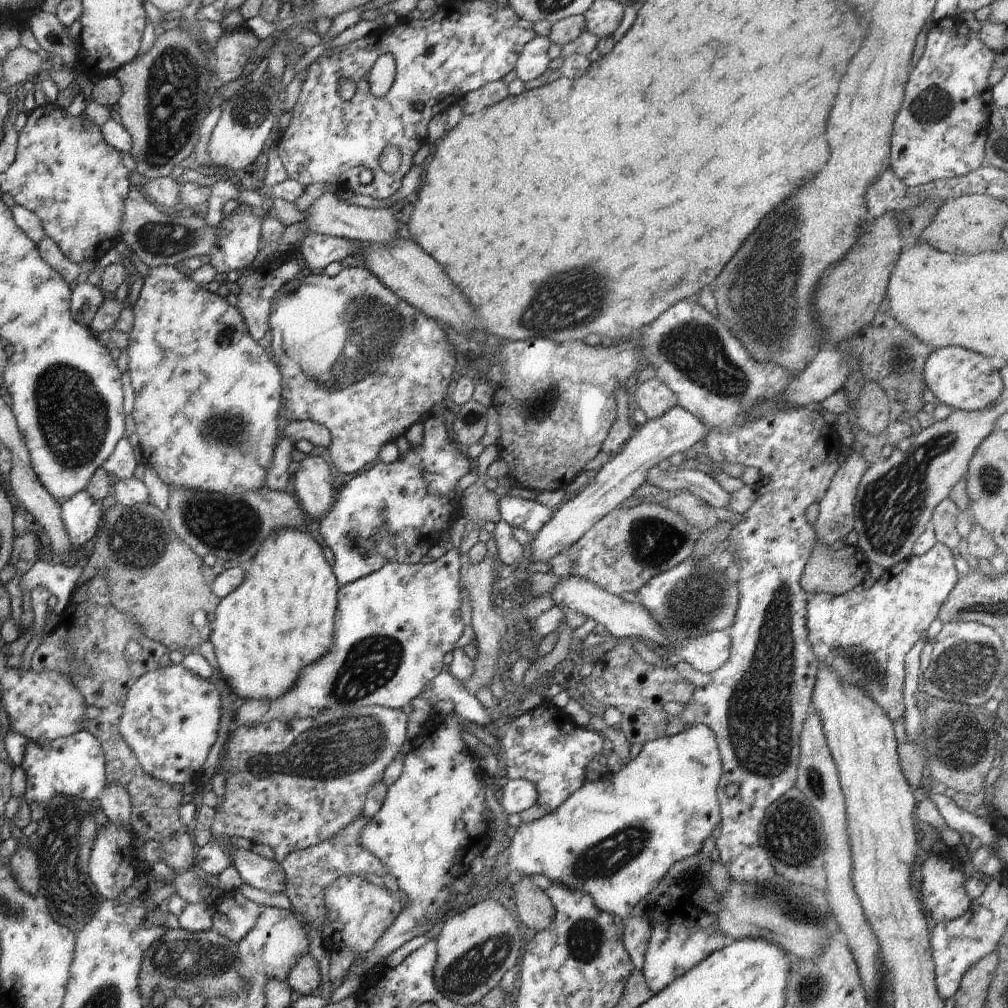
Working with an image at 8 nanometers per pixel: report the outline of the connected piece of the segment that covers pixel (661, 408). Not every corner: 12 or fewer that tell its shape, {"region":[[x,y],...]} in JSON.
{"region":[[658,378],[637,385],[634,396],[650,420],[678,405]]}

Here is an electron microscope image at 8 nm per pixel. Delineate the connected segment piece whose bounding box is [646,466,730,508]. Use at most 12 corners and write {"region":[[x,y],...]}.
{"region":[[696,469],[648,470],[662,490],[689,490],[714,508],[728,508],[730,493]]}

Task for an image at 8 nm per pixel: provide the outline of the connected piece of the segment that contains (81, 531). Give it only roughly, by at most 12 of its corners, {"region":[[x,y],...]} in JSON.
{"region":[[84,490],[60,510],[74,549],[90,547],[104,516]]}

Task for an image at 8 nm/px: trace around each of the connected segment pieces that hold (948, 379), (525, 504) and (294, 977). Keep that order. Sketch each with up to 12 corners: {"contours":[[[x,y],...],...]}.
{"contours":[[[932,351],[924,384],[941,403],[982,410],[1004,388],[989,357]],[[503,496],[501,520],[534,536],[553,516],[536,500]],[[308,953],[292,966],[287,983],[295,993],[323,991],[318,961]]]}

